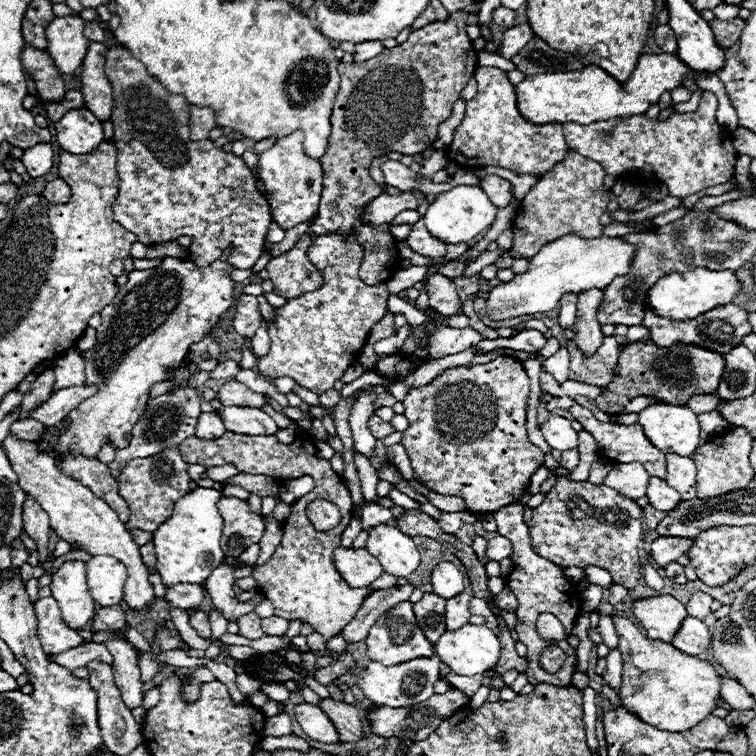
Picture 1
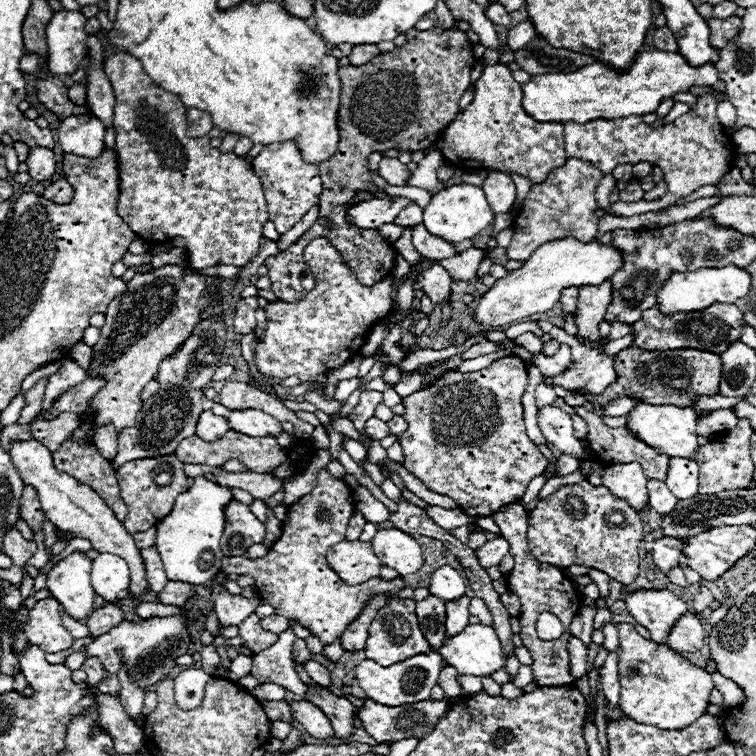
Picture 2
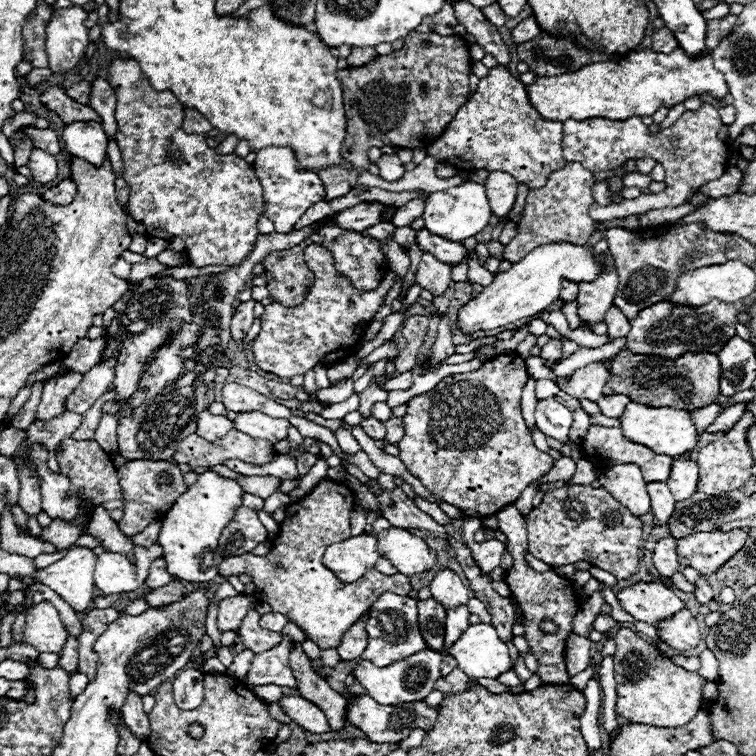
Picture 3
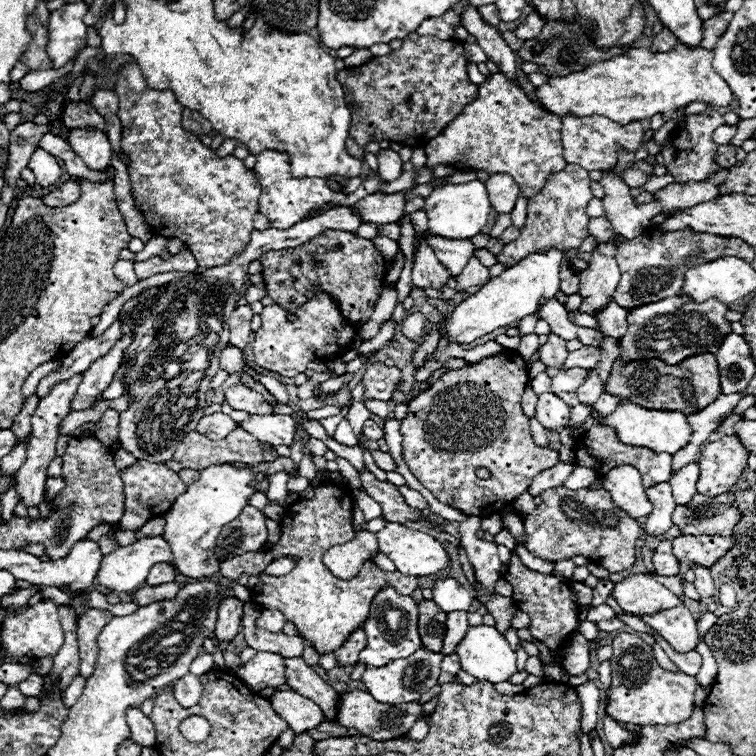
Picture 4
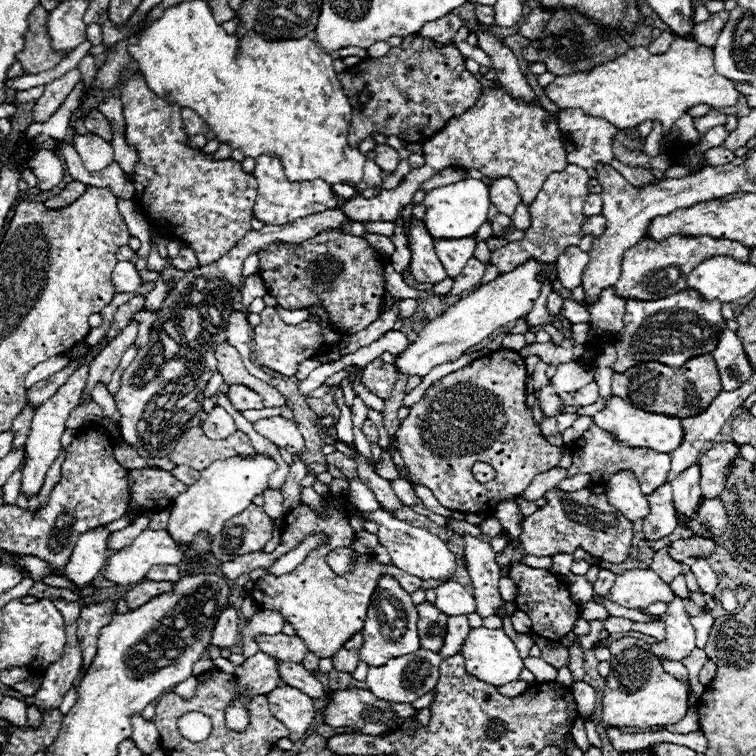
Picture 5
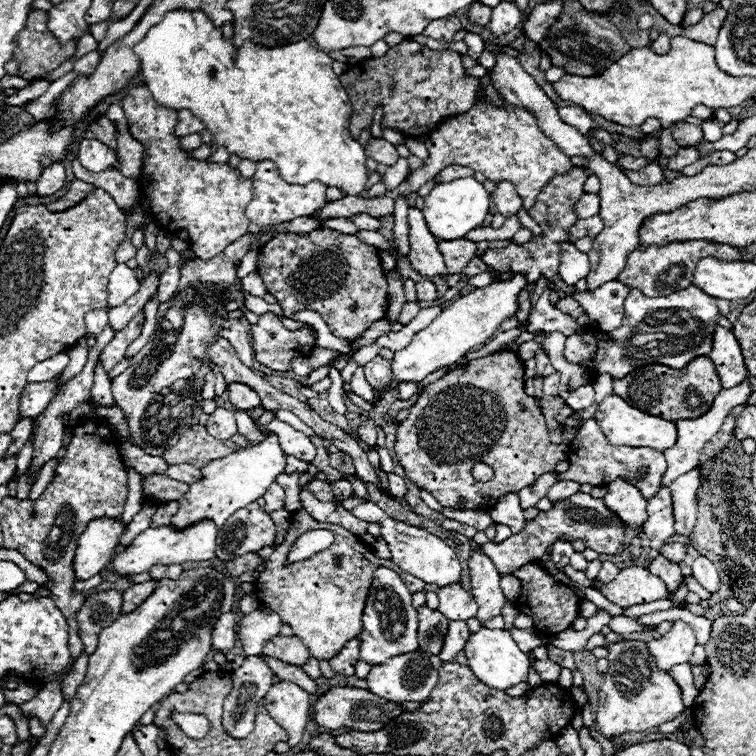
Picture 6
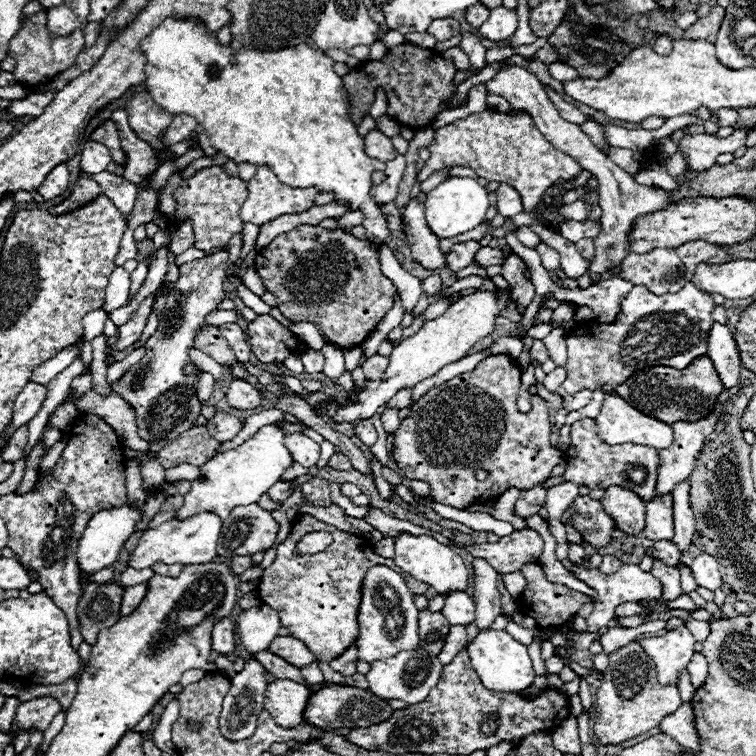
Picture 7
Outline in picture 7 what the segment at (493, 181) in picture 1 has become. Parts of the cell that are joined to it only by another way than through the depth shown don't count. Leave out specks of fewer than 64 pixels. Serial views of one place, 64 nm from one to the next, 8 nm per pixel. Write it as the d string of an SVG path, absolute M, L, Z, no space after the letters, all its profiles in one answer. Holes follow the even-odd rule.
M500 184L500 188L496 190L496 206L498 206L498 212L506 218L512 218L524 210L518 190L508 184Z

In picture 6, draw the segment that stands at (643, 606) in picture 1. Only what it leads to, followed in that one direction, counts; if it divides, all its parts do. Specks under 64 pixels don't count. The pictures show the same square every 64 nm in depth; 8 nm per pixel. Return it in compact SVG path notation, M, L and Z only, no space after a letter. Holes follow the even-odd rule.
M628 566L618 572L618 576L606 584L600 586L600 592L618 606L632 606L632 604L646 604L654 600L668 598L666 584L650 574L650 570L640 566Z

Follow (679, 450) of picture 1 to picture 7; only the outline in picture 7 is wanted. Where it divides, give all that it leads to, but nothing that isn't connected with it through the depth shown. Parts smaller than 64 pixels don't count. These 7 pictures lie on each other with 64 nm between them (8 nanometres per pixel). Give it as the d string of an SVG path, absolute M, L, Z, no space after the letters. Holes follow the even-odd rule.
M606 394L604 396L604 404L600 414L594 418L596 422L596 434L606 442L606 444L640 444L640 446L650 446L650 448L668 448L668 444L672 442L672 428L656 418L650 418L642 412L638 412L636 408L632 408L630 404L626 404L620 396L616 394Z

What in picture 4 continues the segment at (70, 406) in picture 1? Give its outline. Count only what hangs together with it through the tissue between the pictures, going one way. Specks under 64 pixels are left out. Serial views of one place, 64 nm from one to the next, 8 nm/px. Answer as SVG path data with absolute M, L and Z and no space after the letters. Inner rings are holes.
M128 334L128 336L122 336L110 350L108 354L100 356L86 372L84 372L84 380L78 388L78 394L76 394L76 400L72 402L72 410L86 410L92 406L92 402L96 402L96 396L100 392L104 392L110 382L112 382L112 376L114 372L118 370L120 362L122 362L122 356L124 356L124 350L130 346L132 342L132 336L134 334Z

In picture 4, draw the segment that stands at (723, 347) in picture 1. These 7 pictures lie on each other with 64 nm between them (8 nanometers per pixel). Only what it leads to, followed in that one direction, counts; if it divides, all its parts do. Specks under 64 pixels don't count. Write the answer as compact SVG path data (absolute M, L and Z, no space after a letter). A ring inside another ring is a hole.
M672 296L652 304L636 306L628 312L628 332L618 340L620 360L644 360L644 358L658 358L666 364L680 364L688 356L698 354L716 354L720 342L728 332L732 332L730 322L726 320L726 304L720 300L708 300L704 304L694 302L688 296Z

